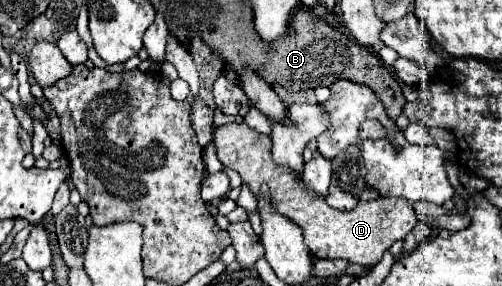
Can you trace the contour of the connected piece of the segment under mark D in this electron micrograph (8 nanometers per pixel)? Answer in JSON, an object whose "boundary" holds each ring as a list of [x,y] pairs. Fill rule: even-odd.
{"boundary":[[[232,122],[216,128],[212,142],[218,148],[220,162],[236,170],[252,192],[256,192],[262,182],[270,186],[272,204],[278,204],[278,212],[294,220],[304,230],[306,246],[316,258],[342,258],[362,266],[376,266],[382,260],[384,250],[394,242],[404,240],[404,236],[418,222],[416,210],[404,198],[378,198],[370,202],[358,202],[356,208],[348,212],[330,208],[326,200],[320,200],[320,196],[312,196],[312,192],[304,188],[304,182],[296,180],[296,176],[292,176],[288,168],[280,168],[272,160],[270,136],[248,128],[244,122]]]}

